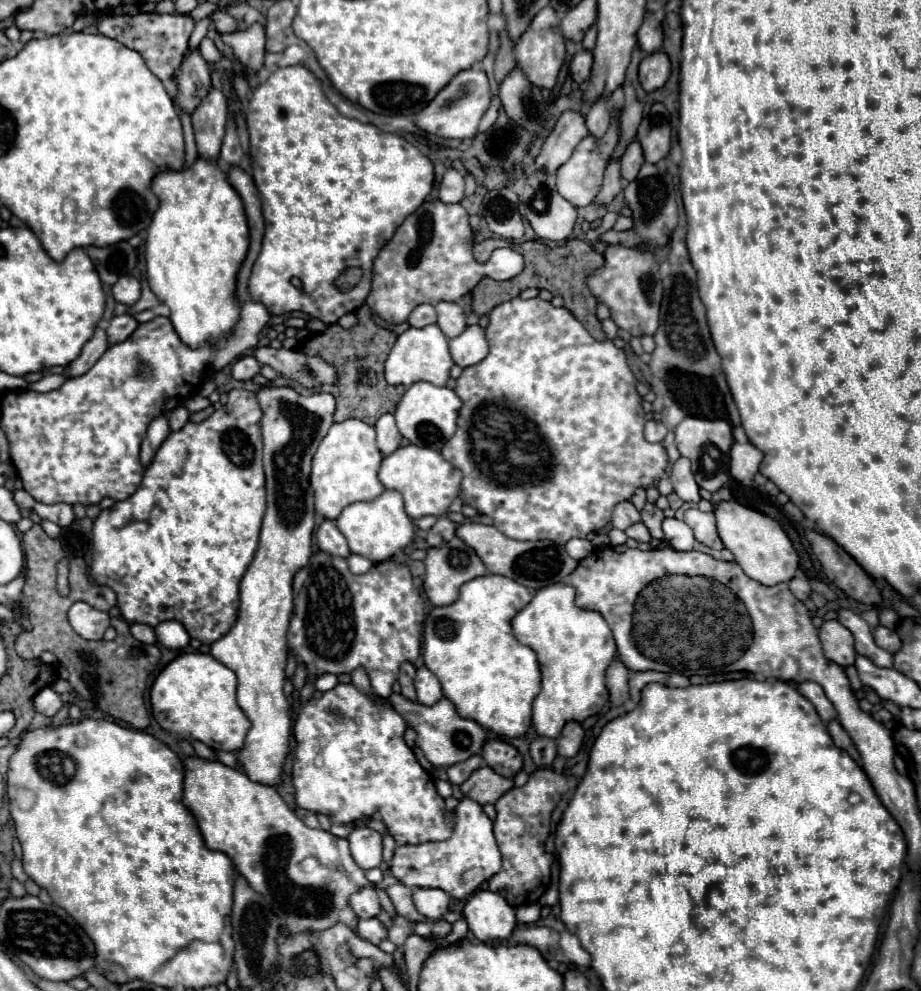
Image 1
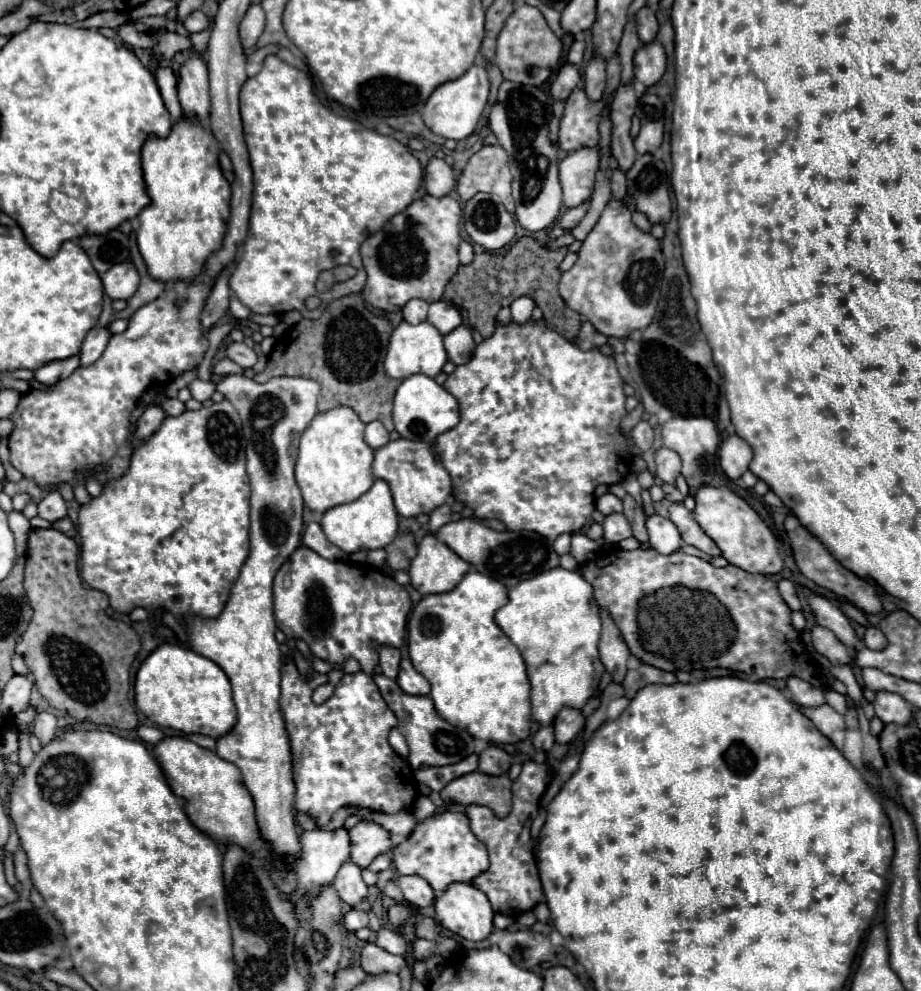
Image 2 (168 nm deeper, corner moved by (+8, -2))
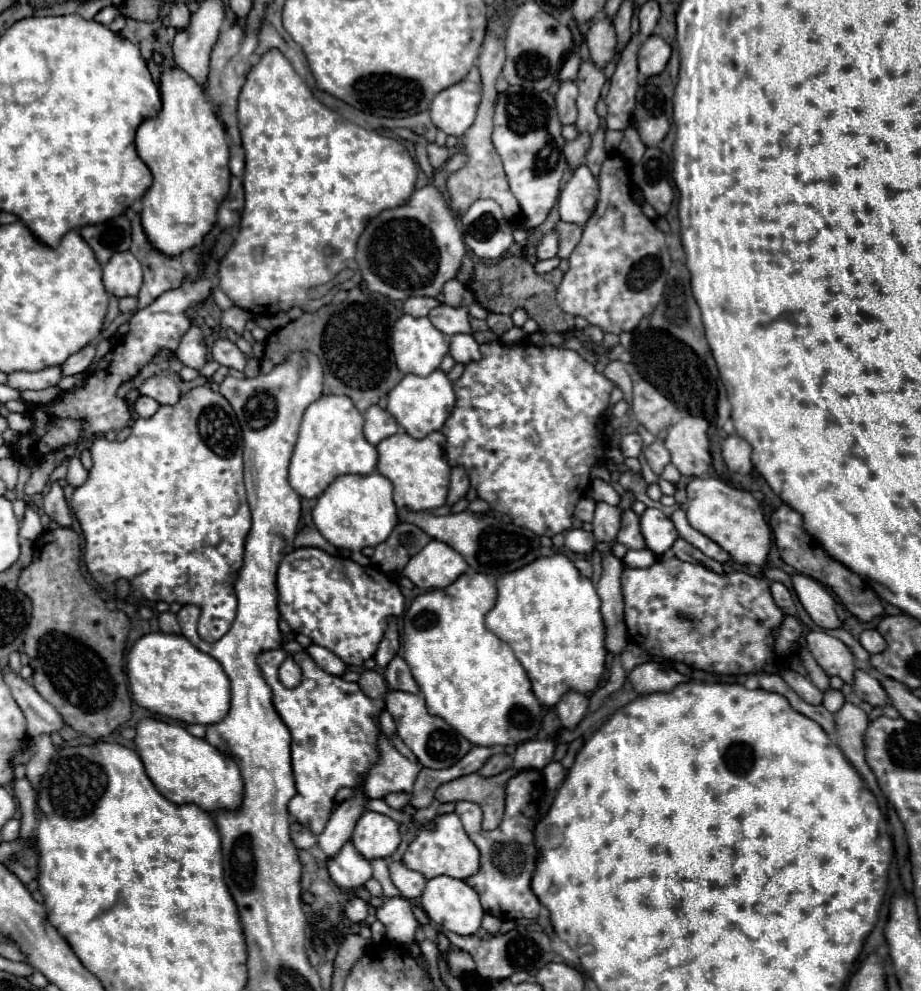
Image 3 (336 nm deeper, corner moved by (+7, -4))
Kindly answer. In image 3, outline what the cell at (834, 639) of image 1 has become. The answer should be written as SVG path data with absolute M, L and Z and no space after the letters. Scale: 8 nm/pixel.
M811 631L805 637L807 649L809 653L815 657L815 661L819 663L819 667L831 677L837 675L841 677L845 683L853 685L853 677L855 677L855 663L853 663L853 655L847 649L845 643L841 643L837 637L825 633L825 631Z

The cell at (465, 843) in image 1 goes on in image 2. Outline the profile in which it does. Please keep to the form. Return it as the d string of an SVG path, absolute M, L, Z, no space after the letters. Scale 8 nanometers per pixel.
M444 811L442 815L418 823L416 831L412 831L404 843L394 847L394 867L400 875L420 875L434 891L444 891L448 883L470 883L476 875L484 873L488 869L488 851L484 843L472 835L464 813Z

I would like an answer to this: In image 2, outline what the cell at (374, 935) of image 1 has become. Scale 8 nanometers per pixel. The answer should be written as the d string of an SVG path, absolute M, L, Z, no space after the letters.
M352 909L344 915L344 925L346 925L348 931L358 931L362 927L368 927L368 913Z

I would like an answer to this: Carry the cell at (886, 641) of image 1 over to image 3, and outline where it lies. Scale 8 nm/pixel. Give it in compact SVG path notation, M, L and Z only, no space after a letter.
M867 629L861 633L859 637L861 645L869 651L869 653L881 653L885 649L885 639L881 637L881 633L877 629Z

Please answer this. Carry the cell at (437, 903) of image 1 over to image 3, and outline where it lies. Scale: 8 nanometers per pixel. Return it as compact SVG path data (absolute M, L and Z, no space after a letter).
M389 863L389 871L391 871L391 881L395 883L395 887L401 891L401 895L405 899L415 899L421 897L423 889L425 889L425 877L421 877L421 873L407 869L403 863Z

